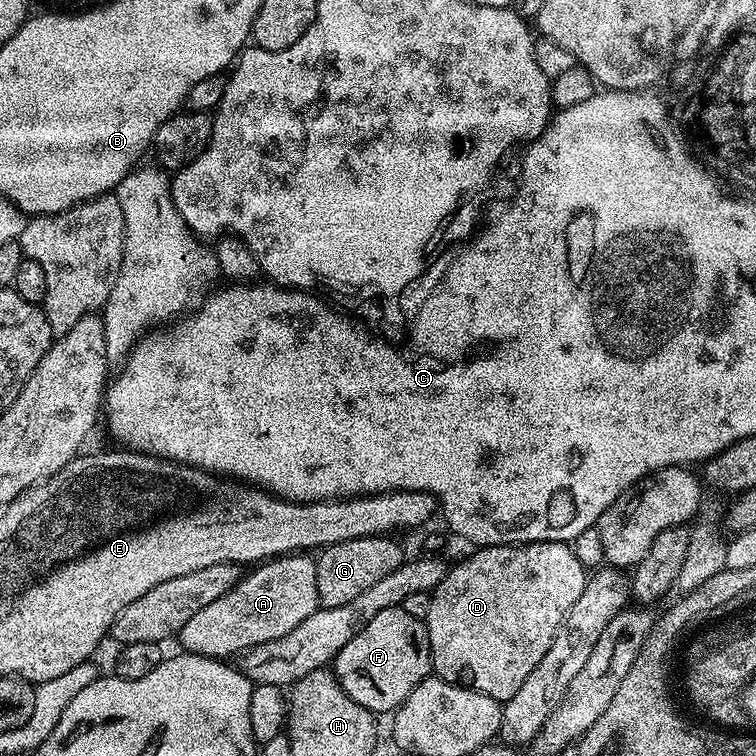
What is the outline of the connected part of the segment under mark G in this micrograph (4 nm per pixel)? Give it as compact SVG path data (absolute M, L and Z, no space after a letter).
M387 535L363 536L357 540L331 544L315 557L320 607L337 608L346 606L346 602L354 602L362 590L370 590L374 582L379 582L381 578L386 578L386 574L398 570L405 559L406 553Z

